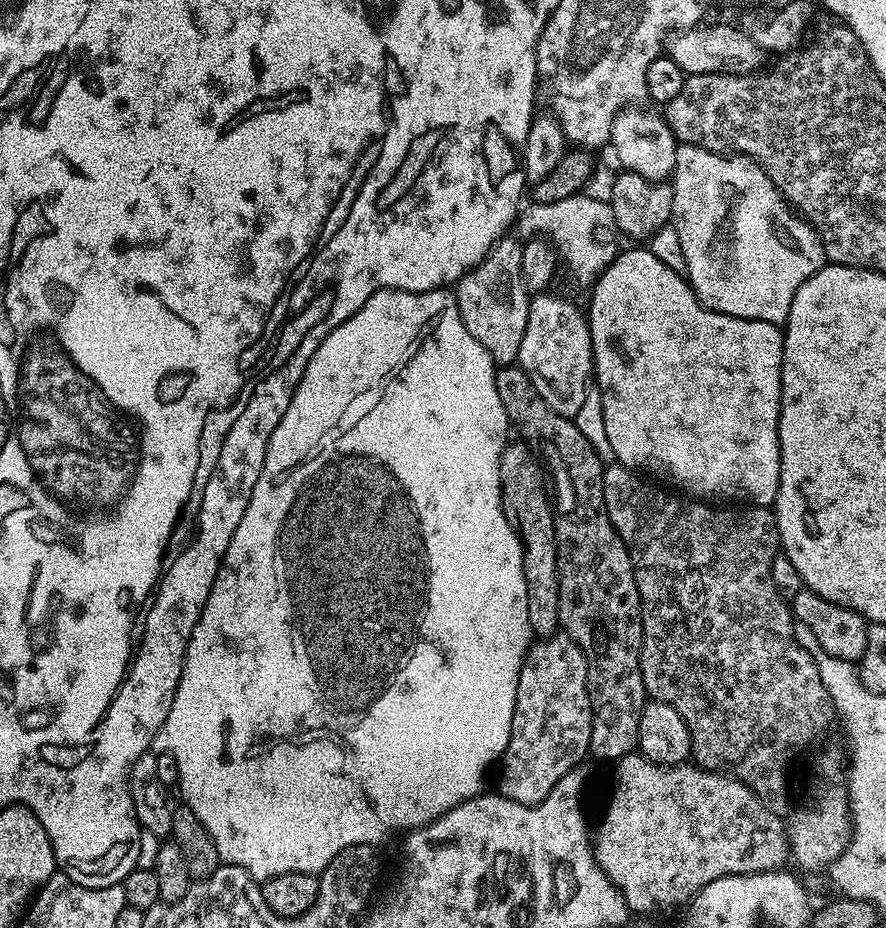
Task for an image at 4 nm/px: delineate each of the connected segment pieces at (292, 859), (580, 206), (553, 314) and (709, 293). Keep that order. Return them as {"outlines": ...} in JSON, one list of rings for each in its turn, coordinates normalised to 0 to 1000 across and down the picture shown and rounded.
{"outlines":[[[[426,317],[415,322],[398,341],[386,347],[359,373],[350,386],[339,414],[330,421],[327,438],[323,438],[321,455],[305,468],[302,494],[296,502],[293,517],[287,519],[284,542],[278,545],[275,560],[269,563],[266,578],[260,580],[257,598],[248,607],[246,627],[239,630],[239,641],[230,651],[228,662],[212,689],[205,726],[192,769],[183,778],[183,787],[174,795],[172,806],[194,806],[194,819],[203,827],[203,853],[209,858],[210,869],[223,877],[223,884],[238,897],[246,912],[246,920],[258,931],[269,931],[281,940],[284,947],[297,950],[314,942],[324,940],[366,939],[367,933],[386,916],[401,909],[428,911],[432,901],[446,894],[447,888],[457,888],[457,893],[476,892],[486,884],[493,884],[509,871],[521,864],[534,862],[547,852],[545,841],[551,827],[559,824],[571,808],[571,800],[578,786],[578,770],[582,755],[582,726],[585,717],[591,711],[594,702],[594,665],[591,663],[591,593],[582,570],[571,563],[564,544],[564,491],[570,478],[574,477],[576,458],[573,447],[562,429],[562,416],[558,413],[558,393],[553,381],[546,378],[540,364],[529,362],[519,342],[519,335],[511,320],[501,317]]],[[[661,210],[634,213],[634,218],[620,220],[597,219],[597,224],[587,233],[586,253],[600,256],[613,252],[628,264],[631,279],[641,283],[641,289],[655,302],[672,303],[681,295],[701,270],[701,255],[693,239],[693,226],[685,216],[672,216]]],[[[605,317],[597,322],[594,360],[589,360],[585,394],[626,444],[649,450],[652,442],[657,442],[657,433],[661,433],[670,409],[668,361],[663,339],[656,333],[653,336],[632,319],[619,318]]],[[[767,155],[763,162],[763,183],[757,191],[756,197],[758,199],[758,208],[761,209],[761,222],[758,223],[756,241],[757,245],[765,248],[765,261],[770,261],[770,274],[774,274],[774,287],[777,288],[774,301],[781,307],[781,313],[784,315],[786,320],[790,322],[790,327],[796,332],[802,332],[805,336],[814,336],[821,341],[832,341],[843,345],[859,345],[877,351],[884,350],[892,338],[892,330],[896,325],[896,317],[901,317],[905,304],[910,304],[919,294],[927,292],[932,284],[930,266],[916,242],[904,236],[891,223],[885,212],[880,210],[880,207],[874,200],[874,196],[869,196],[869,192],[859,183],[857,177],[852,177],[843,168],[809,166],[807,164],[798,164],[796,159],[783,155]]]]}

